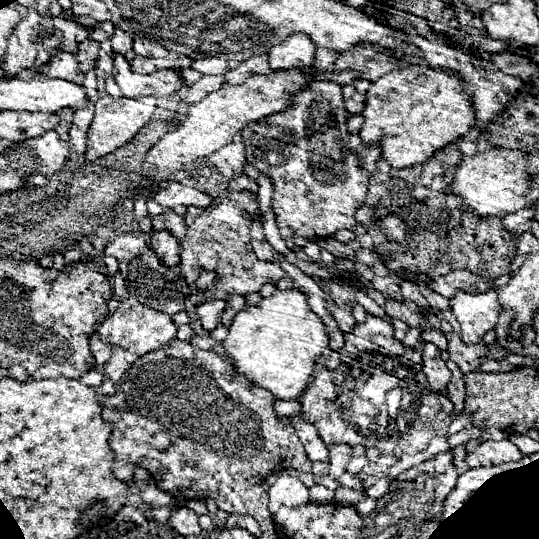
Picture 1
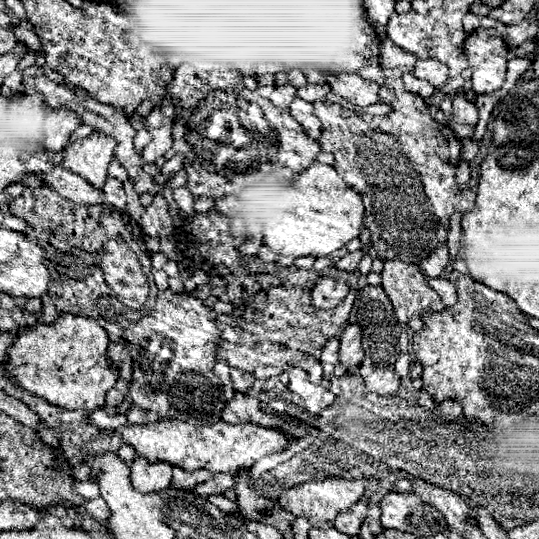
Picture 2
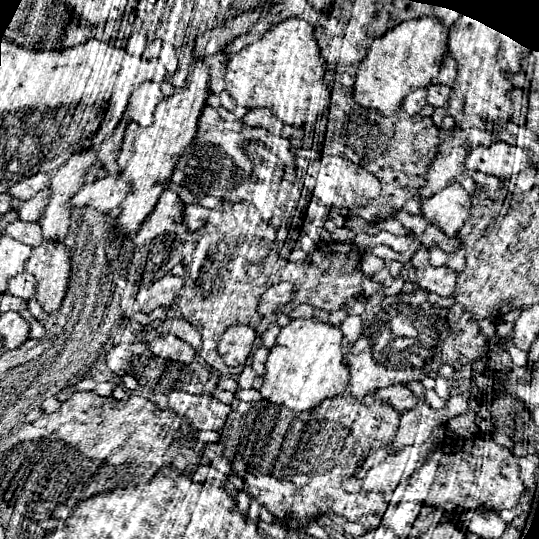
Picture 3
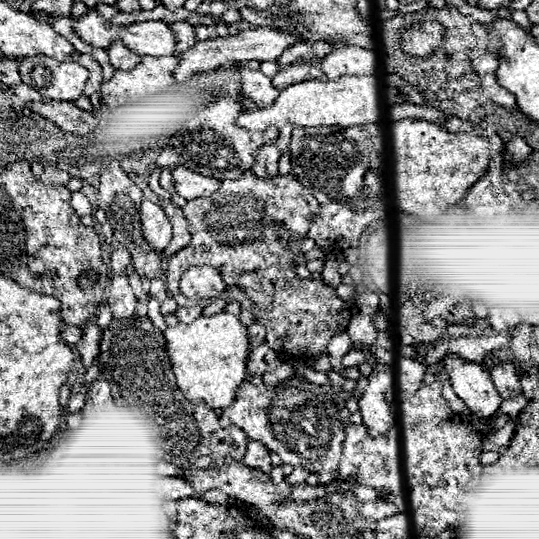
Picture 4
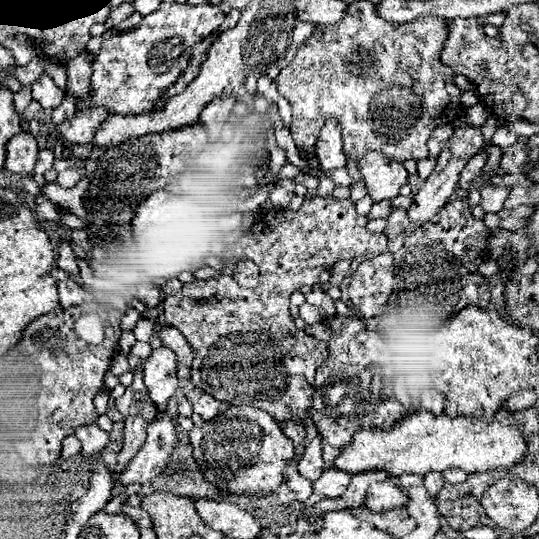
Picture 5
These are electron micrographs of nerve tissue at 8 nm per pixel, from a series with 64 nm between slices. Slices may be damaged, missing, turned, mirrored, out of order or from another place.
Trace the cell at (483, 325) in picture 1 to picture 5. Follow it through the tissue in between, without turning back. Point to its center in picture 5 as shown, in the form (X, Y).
(383, 181)

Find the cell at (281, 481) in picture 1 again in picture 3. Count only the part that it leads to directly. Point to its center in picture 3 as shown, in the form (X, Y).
(382, 477)

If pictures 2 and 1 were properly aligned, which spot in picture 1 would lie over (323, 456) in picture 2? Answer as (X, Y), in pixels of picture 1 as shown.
(133, 157)

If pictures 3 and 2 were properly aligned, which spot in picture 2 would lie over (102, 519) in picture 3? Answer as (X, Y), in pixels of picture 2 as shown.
(531, 299)

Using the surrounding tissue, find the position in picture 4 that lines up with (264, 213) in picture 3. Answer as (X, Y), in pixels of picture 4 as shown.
(311, 223)

